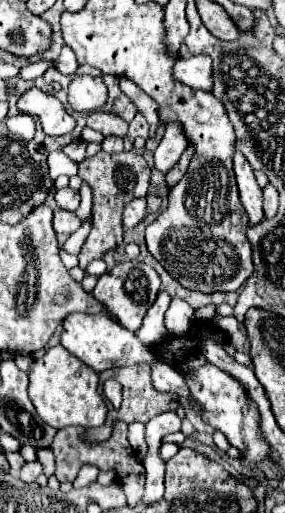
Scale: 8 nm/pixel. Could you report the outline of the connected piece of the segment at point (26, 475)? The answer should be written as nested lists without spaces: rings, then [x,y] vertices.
[[[32,461],[32,463],[24,463],[22,469],[20,469],[20,479],[22,481],[36,481],[36,477],[42,473],[42,465],[38,461]]]

